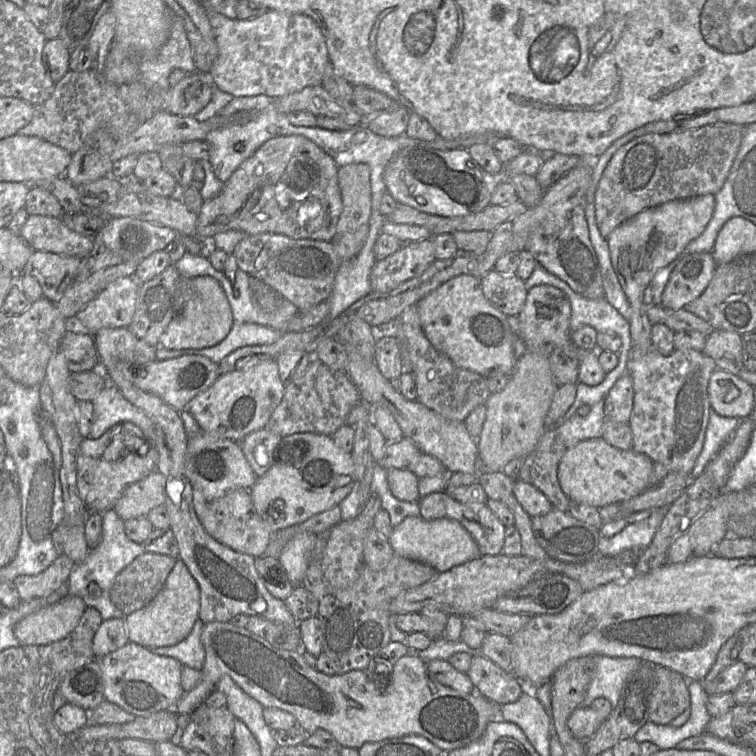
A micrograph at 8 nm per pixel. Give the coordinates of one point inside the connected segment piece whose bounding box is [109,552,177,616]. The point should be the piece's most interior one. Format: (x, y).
(138, 583)

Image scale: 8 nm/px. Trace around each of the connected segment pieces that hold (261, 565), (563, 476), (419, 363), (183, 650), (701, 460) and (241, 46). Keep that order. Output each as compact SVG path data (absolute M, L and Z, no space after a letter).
M259 556L254 559L254 564L265 588L273 597L284 601L296 587L278 558Z
M602 437L581 441L567 448L558 465L558 480L563 492L570 501L585 503L596 508L611 503L622 503L629 500L649 487L649 478L653 470L653 461L646 455L633 449L619 450L606 443Z
M410 305L400 315L401 329L406 340L406 349L411 362L417 397L430 410L452 421L464 421L468 414L484 405L491 391L487 379L470 370L456 366L446 355L438 352L426 338L417 311L417 305Z
M197 620L191 633L173 646L150 649L153 653L176 659L181 665L201 671L205 662L205 649L201 642L204 623Z
M711 409L702 450L690 473L690 482L697 479L722 446L730 439L741 420L718 415Z
M207 10L218 53L209 71L215 87L234 98L269 96L281 98L306 87L321 85L329 61L326 41L319 25L309 16L269 10L253 19L230 19L213 10Z

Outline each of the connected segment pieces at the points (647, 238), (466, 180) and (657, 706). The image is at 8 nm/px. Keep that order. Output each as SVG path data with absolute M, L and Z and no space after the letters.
M703 194L692 198L672 200L650 207L617 226L607 237L611 264L630 305L630 336L634 350L647 353L653 348L651 339L652 324L645 313L643 293L658 270L671 263L687 244L699 236L711 219L715 206L715 195Z
M408 146L399 150L388 162L384 170L384 182L387 192L398 204L404 204L431 215L458 217L482 211L491 205L492 193L500 183L508 181L511 176L516 174L535 176L544 162L541 155L524 150L519 156L504 165L499 173L490 174L479 166L465 148L444 150L427 146Z
M655 667L655 687L649 706L649 721L657 725L669 725L690 708L690 694L687 681L679 675Z

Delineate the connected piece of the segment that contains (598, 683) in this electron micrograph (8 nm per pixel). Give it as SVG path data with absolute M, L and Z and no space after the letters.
M593 656L593 677L581 706L590 707L597 698L605 698L614 709L623 688L639 669L642 660L638 658Z

